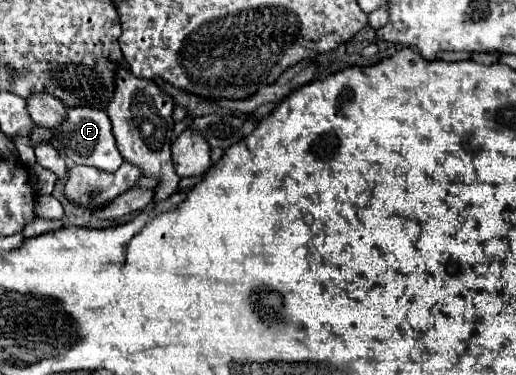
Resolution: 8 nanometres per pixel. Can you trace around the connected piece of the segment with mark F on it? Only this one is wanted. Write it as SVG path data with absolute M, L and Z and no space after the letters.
M68 107L66 119L56 129L44 129L34 127L30 135L30 147L36 147L38 143L50 143L56 147L62 155L70 157L78 165L90 165L102 171L116 171L124 159L116 147L116 139L112 135L112 123L102 109L94 107Z

